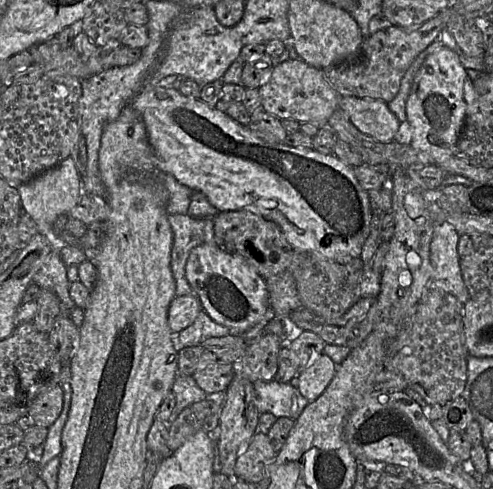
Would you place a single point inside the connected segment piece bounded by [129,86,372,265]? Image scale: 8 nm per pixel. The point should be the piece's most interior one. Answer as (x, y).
(317, 201)

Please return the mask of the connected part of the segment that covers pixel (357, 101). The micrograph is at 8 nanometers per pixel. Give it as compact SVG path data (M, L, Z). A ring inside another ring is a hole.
M340 96L338 108L363 134L379 142L397 142L394 138L401 122L383 100Z

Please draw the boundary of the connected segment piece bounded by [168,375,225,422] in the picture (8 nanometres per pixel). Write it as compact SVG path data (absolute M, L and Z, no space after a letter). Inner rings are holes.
M178 375L171 390L175 395L176 404L168 422L175 420L183 409L194 403L207 400L216 404L223 404L225 400L225 391L207 394L191 376Z

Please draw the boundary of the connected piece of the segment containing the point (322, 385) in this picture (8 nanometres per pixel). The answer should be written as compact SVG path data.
M316 356L308 366L298 372L296 387L303 397L312 402L326 390L335 376L337 367L329 356Z

